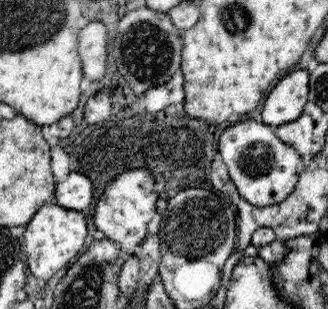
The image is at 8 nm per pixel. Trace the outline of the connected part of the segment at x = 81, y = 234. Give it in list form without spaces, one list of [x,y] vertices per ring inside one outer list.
[[[44,205],[25,226],[24,245],[30,273],[42,283],[71,264],[78,251],[84,249],[87,236],[86,217],[76,210],[63,209],[60,205]]]

